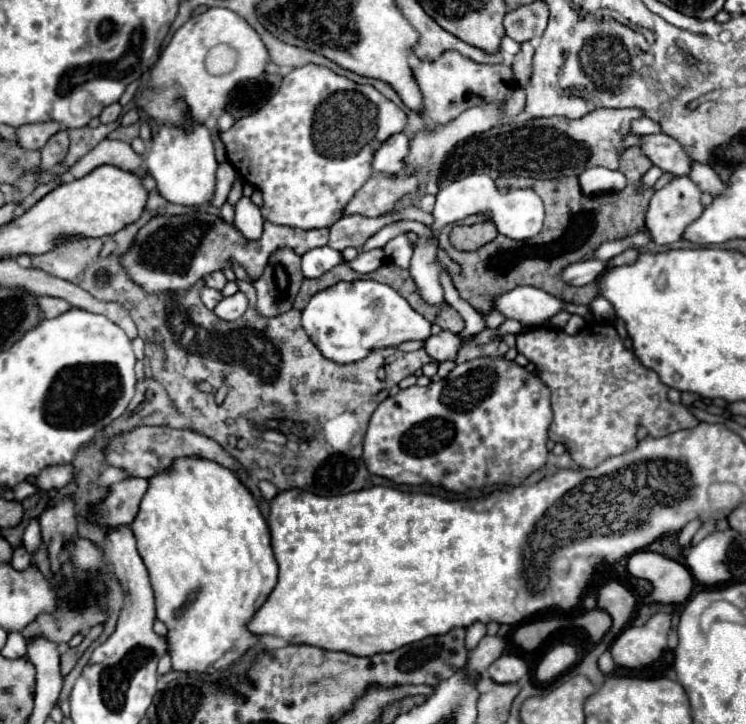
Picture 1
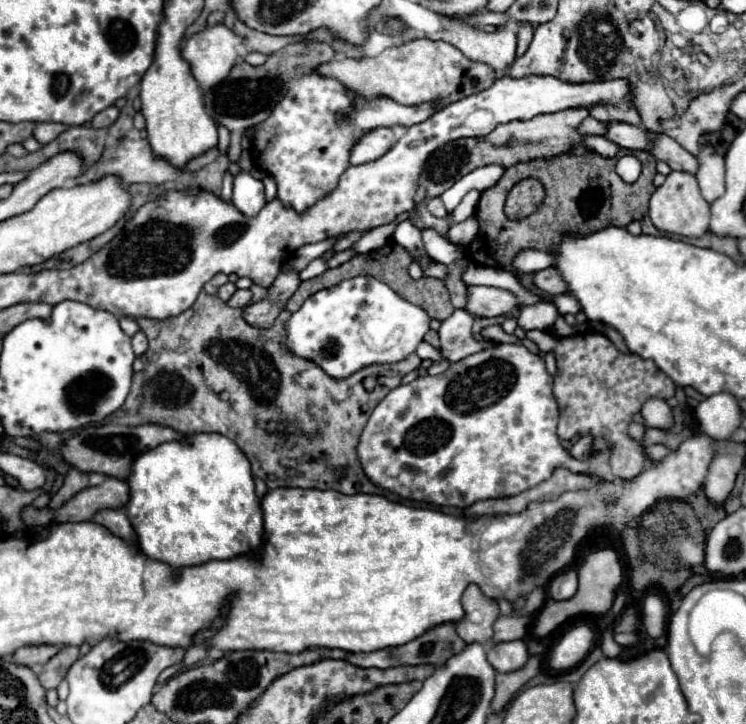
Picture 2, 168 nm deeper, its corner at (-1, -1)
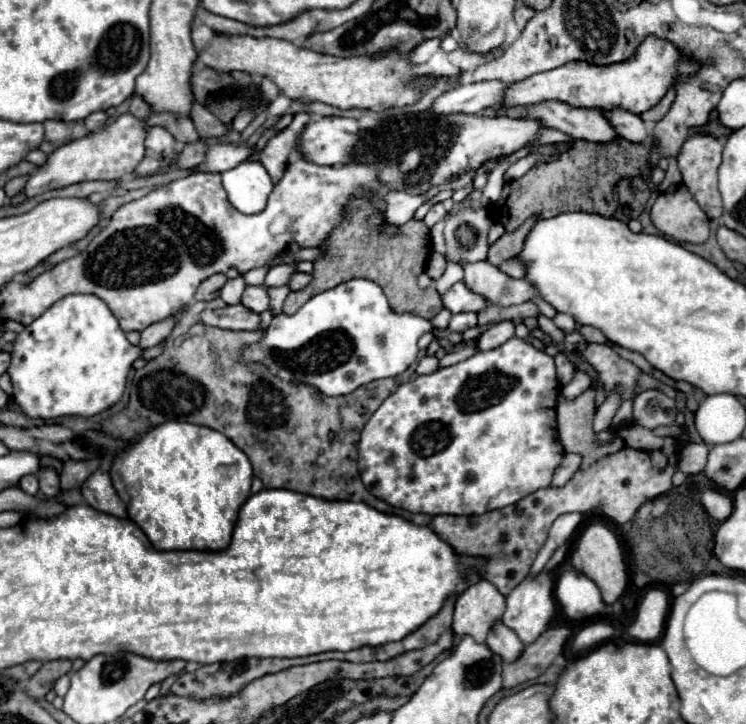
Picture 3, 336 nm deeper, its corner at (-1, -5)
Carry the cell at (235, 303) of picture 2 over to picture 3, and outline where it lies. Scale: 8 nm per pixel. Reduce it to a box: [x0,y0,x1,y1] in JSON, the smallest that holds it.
[241,286,269,314]

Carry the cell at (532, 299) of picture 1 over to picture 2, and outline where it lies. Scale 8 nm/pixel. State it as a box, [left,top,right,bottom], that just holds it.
[467,286,521,318]

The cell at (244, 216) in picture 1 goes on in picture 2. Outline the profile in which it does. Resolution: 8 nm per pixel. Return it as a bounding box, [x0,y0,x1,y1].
[233,172,265,216]

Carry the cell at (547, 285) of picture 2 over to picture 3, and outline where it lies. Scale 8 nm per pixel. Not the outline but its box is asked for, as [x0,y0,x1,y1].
[463,260,557,318]

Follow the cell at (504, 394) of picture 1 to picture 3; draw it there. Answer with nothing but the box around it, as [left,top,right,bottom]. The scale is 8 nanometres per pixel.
[359,338,563,516]

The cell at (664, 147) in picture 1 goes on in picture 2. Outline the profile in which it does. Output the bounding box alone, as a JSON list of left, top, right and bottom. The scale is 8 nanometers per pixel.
[605,122,653,150]

